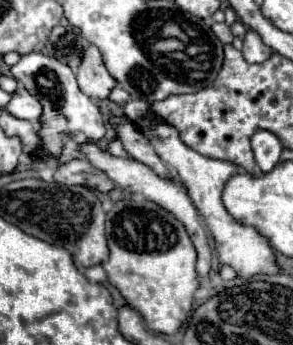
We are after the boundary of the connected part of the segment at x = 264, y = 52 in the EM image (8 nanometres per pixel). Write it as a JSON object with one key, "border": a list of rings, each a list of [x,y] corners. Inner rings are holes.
{"border":[[[247,31],[245,39],[243,39],[243,57],[249,63],[263,63],[271,57],[273,49],[269,49],[267,45],[263,45],[261,37],[255,31]]]}

